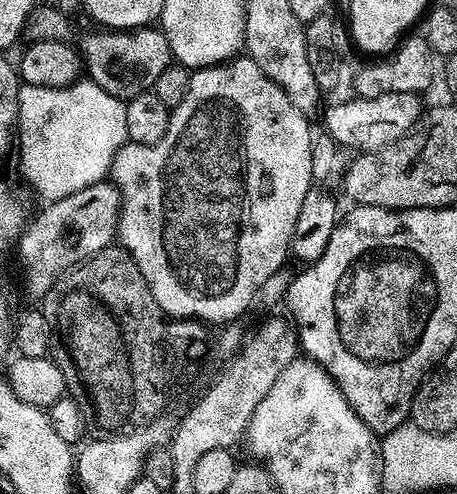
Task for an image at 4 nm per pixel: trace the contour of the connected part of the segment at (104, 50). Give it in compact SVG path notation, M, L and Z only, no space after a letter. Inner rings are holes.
M138 28L99 33L103 34L89 34L85 38L83 70L88 81L94 82L111 96L128 100L152 91L163 68L171 65L169 45L160 29Z

